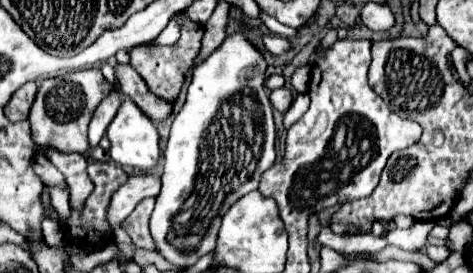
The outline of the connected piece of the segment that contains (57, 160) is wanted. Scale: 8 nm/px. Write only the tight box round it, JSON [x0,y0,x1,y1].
[45,152,93,210]

